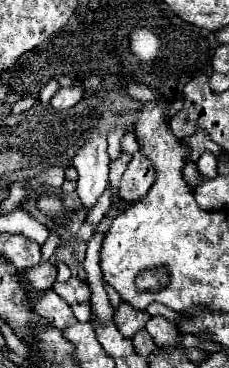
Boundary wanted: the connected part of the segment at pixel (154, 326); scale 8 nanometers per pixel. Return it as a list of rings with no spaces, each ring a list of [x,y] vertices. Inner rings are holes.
[[[151,317],[149,323],[145,325],[147,333],[153,337],[153,341],[157,345],[175,345],[181,347],[181,343],[177,341],[177,327],[175,323],[167,321],[165,317]]]

